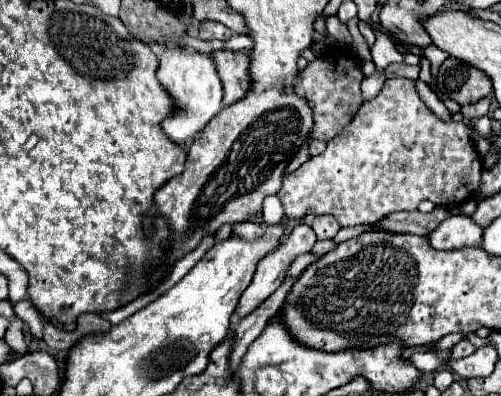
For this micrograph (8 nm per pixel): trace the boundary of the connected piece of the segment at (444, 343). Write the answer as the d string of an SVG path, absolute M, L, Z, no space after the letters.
M451 333L444 336L433 345L439 352L445 353L449 351L455 344L465 339L465 337L466 336L461 333Z

